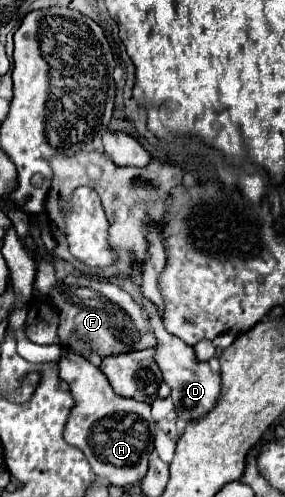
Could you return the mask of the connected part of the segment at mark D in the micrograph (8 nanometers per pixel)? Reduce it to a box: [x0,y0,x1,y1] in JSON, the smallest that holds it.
[141,295,221,421]

